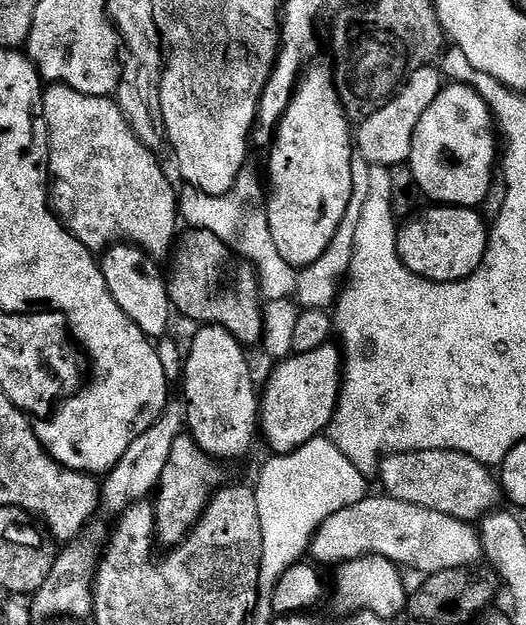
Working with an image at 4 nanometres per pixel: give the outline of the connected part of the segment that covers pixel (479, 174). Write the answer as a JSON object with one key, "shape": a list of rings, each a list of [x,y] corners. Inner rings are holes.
{"shape":[[[451,83],[440,88],[433,103],[429,103],[429,111],[421,115],[421,123],[417,123],[417,131],[413,135],[409,168],[416,190],[431,200],[428,202],[438,203],[443,207],[479,207],[491,190],[491,168],[494,165],[496,168],[497,129],[493,124],[491,110],[487,108],[482,97],[469,85]]]}

